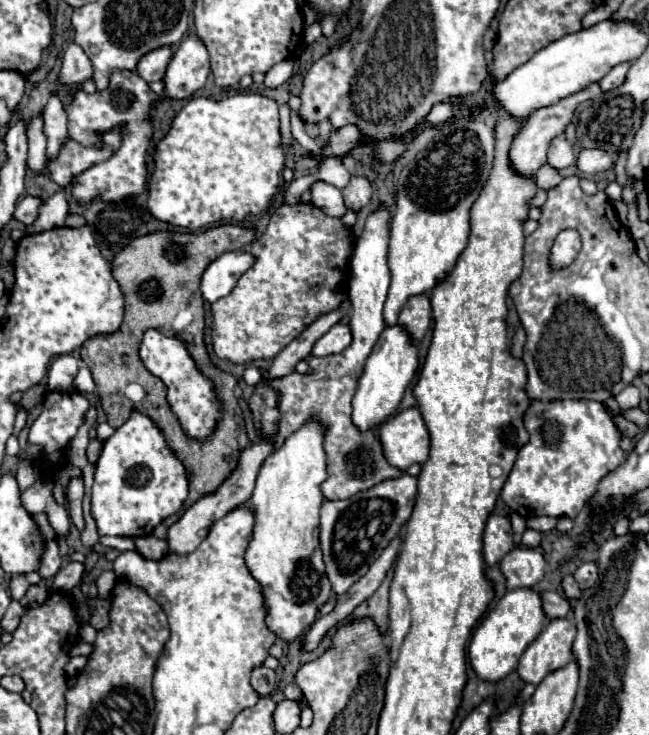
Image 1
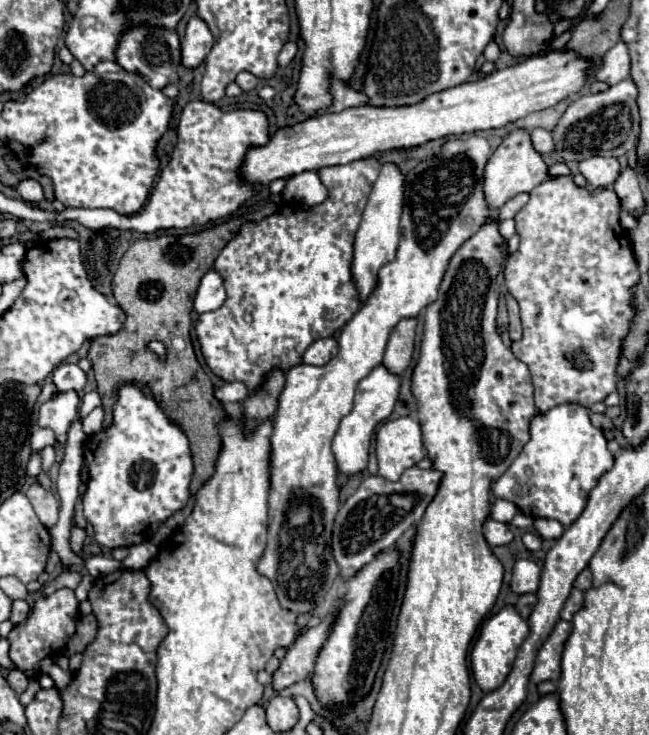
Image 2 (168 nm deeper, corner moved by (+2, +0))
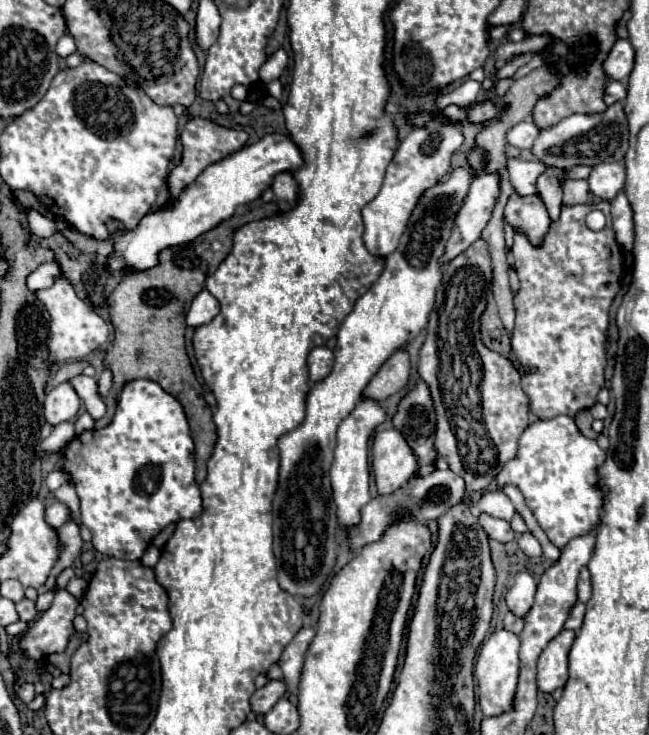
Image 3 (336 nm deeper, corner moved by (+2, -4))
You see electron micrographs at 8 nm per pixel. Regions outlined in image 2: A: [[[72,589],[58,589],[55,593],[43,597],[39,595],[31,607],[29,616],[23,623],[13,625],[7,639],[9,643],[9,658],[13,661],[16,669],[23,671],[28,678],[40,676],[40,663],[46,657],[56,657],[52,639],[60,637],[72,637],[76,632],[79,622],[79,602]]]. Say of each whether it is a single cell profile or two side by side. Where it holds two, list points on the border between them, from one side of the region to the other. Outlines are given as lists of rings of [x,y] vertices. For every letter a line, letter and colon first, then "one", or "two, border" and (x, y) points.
A: one

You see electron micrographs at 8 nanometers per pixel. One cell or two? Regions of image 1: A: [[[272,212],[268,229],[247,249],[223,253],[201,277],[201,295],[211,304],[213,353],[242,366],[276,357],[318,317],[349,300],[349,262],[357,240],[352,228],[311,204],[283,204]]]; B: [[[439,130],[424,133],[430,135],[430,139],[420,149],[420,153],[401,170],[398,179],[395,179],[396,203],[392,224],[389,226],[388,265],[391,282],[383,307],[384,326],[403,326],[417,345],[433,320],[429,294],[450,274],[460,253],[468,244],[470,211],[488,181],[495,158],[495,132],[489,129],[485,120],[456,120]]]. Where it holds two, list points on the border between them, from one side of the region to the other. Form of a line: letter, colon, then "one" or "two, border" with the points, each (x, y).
A: two, border (248, 248), (253, 257), (253, 262), (237, 279), (231, 290), (211, 304)
B: two, border (428, 296), (426, 294), (413, 296), (400, 310), (397, 323)

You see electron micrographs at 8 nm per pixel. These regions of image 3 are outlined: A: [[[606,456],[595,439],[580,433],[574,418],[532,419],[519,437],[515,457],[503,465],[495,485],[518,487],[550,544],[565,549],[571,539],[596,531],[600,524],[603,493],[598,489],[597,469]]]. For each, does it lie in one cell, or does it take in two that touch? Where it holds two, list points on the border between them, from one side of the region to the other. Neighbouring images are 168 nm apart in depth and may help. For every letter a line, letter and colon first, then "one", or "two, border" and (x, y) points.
A: one

